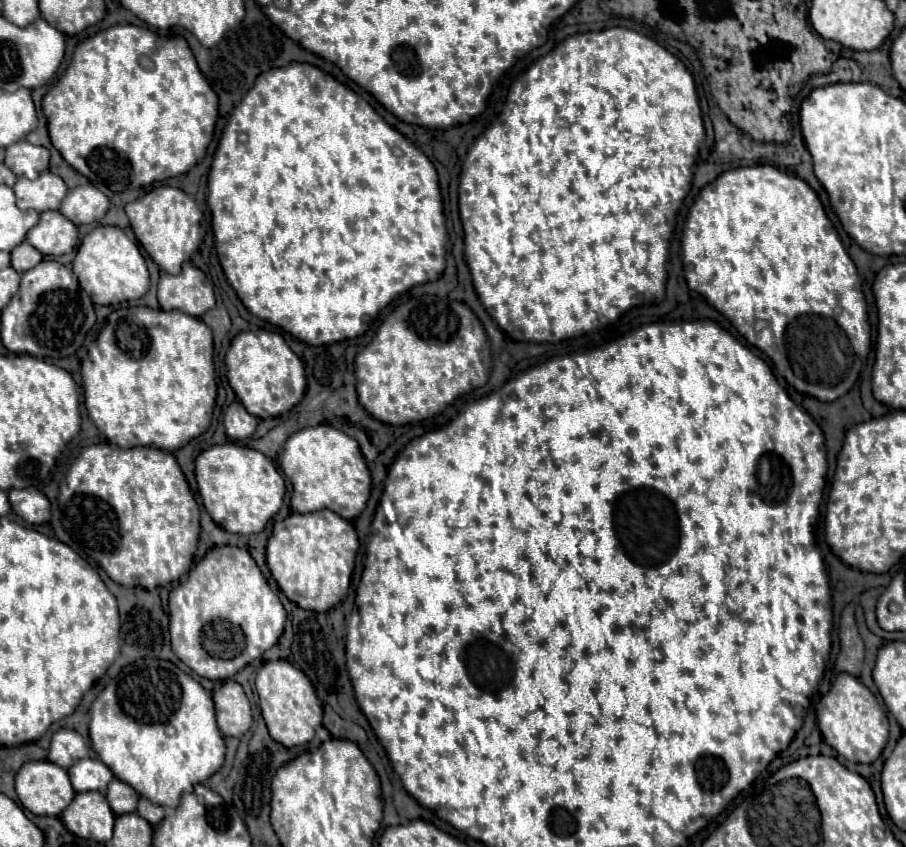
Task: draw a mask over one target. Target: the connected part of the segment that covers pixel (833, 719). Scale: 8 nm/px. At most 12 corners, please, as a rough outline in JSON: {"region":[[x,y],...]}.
{"region":[[840,673],[818,703],[824,741],[872,763],[888,717],[870,689]]}

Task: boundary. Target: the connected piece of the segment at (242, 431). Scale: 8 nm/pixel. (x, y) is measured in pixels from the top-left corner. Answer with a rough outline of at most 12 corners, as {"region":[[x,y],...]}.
{"region":[[240,401],[224,413],[232,439],[250,437],[258,419]]}

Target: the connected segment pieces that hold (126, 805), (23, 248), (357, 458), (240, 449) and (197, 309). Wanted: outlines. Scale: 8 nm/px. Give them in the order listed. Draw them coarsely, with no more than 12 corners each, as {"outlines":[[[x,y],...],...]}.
{"outlines":[[[114,779],[106,791],[116,815],[134,813],[140,795]],[[28,241],[10,251],[12,267],[24,273],[44,257]],[[294,433],[280,455],[298,513],[356,519],[370,473],[346,433]],[[256,449],[196,457],[202,503],[230,533],[260,533],[284,479]],[[192,263],[162,273],[160,307],[200,317],[214,307],[206,275]]]}

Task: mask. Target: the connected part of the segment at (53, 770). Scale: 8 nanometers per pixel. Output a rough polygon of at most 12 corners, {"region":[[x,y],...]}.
{"region":[[48,759],[22,765],[16,793],[34,815],[58,817],[74,797]]}

